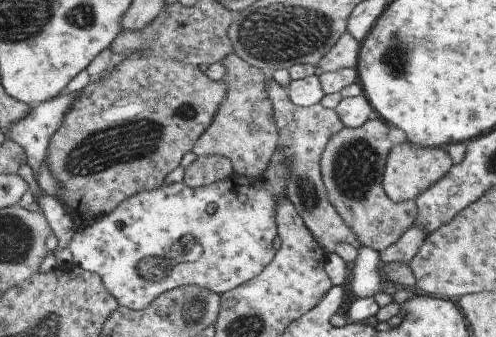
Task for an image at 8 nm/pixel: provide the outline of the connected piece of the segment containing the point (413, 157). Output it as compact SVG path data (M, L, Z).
M412 142L397 144L389 152L388 163L384 173L384 188L393 201L404 202L416 199L427 188L431 188L441 177L445 177L451 168L451 158L441 147L423 148Z

